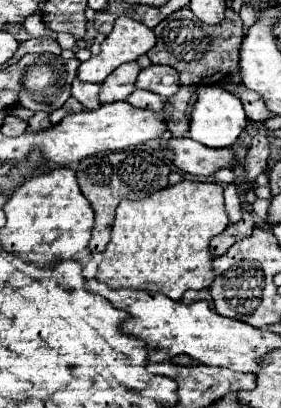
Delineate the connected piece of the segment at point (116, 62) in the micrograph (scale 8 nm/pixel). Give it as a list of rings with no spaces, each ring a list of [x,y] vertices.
[[[117,17],[113,31],[101,43],[101,53],[79,65],[77,77],[89,83],[103,83],[105,77],[127,61],[135,61],[155,45],[155,35],[131,17]]]

